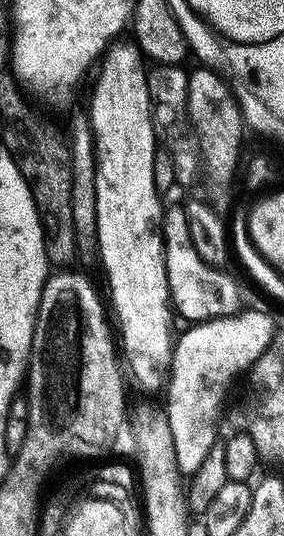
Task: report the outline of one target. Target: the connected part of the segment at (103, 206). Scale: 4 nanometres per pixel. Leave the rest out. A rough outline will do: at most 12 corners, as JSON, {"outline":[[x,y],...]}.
{"outline":[[109,44],[86,107],[98,257],[150,389],[172,369],[142,54]]}

